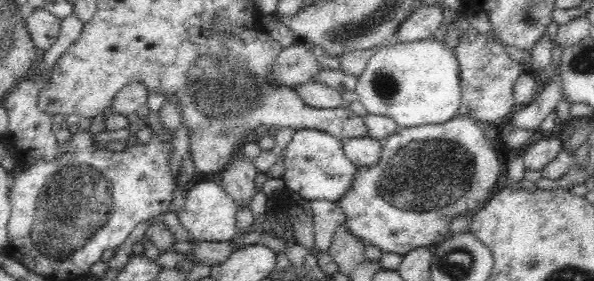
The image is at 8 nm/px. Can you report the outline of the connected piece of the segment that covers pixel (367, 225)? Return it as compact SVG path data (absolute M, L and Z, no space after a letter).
M459 115L441 124L400 127L379 142L382 143L382 151L377 163L369 167L357 166L353 185L335 204L345 212L347 219L343 224L353 236L361 238L365 245L373 244L388 253L403 256L413 249L443 241L451 219L479 211L495 193L495 187L504 181L503 156L493 150L477 121L467 116Z

